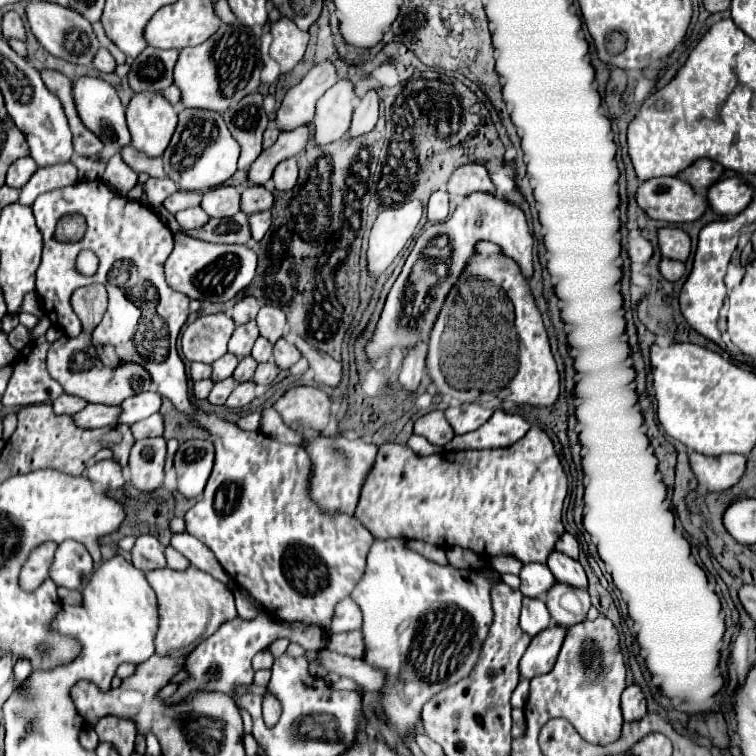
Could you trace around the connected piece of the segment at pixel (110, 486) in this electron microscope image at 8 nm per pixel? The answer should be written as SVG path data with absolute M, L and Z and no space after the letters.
M103 460L103 462L97 462L93 464L89 470L89 480L93 484L97 484L101 490L119 490L123 484L125 484L125 478L123 478L123 470L121 466L115 462L115 460Z

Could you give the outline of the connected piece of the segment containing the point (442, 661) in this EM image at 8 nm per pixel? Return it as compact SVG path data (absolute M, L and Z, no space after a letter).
M407 538L375 540L367 556L367 570L351 594L363 612L361 630L365 640L365 660L389 674L389 682L383 688L383 714L401 738L405 738L409 728L417 724L423 704L431 696L465 678L473 670L493 620L491 588L499 582L489 582L477 570L439 566L437 562L411 550L407 544Z

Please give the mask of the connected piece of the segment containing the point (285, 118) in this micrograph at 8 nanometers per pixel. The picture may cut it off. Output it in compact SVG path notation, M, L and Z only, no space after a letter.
M321 62L313 66L307 72L307 76L285 94L275 116L277 130L289 132L303 124L309 124L313 120L317 100L335 82L337 82L337 74L335 74L333 62Z

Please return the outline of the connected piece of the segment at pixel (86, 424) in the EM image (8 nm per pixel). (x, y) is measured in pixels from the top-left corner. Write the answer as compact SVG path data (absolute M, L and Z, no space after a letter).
M87 404L83 410L73 414L75 426L79 428L103 428L115 426L119 418L119 406L105 406L105 404Z

